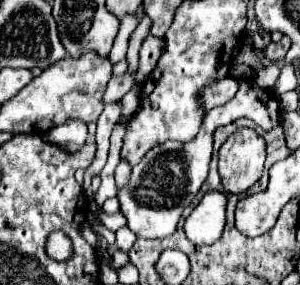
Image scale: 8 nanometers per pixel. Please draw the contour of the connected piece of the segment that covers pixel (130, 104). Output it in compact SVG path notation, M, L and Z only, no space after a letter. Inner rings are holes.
M135 84L123 98L121 98L121 104L123 104L123 110L121 110L121 118L119 118L119 122L121 120L125 120L125 118L129 118L133 112L135 112L135 108L139 108L139 98L137 98L137 92L141 92L139 90L139 84Z

